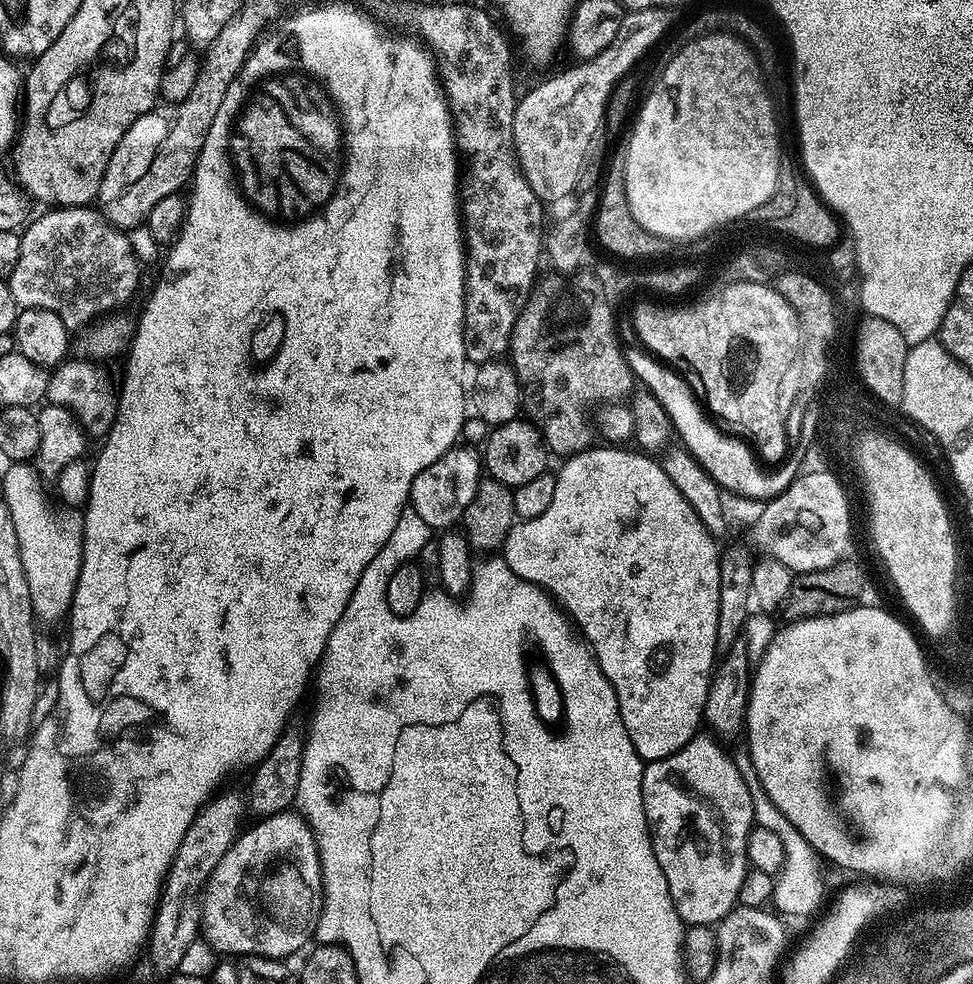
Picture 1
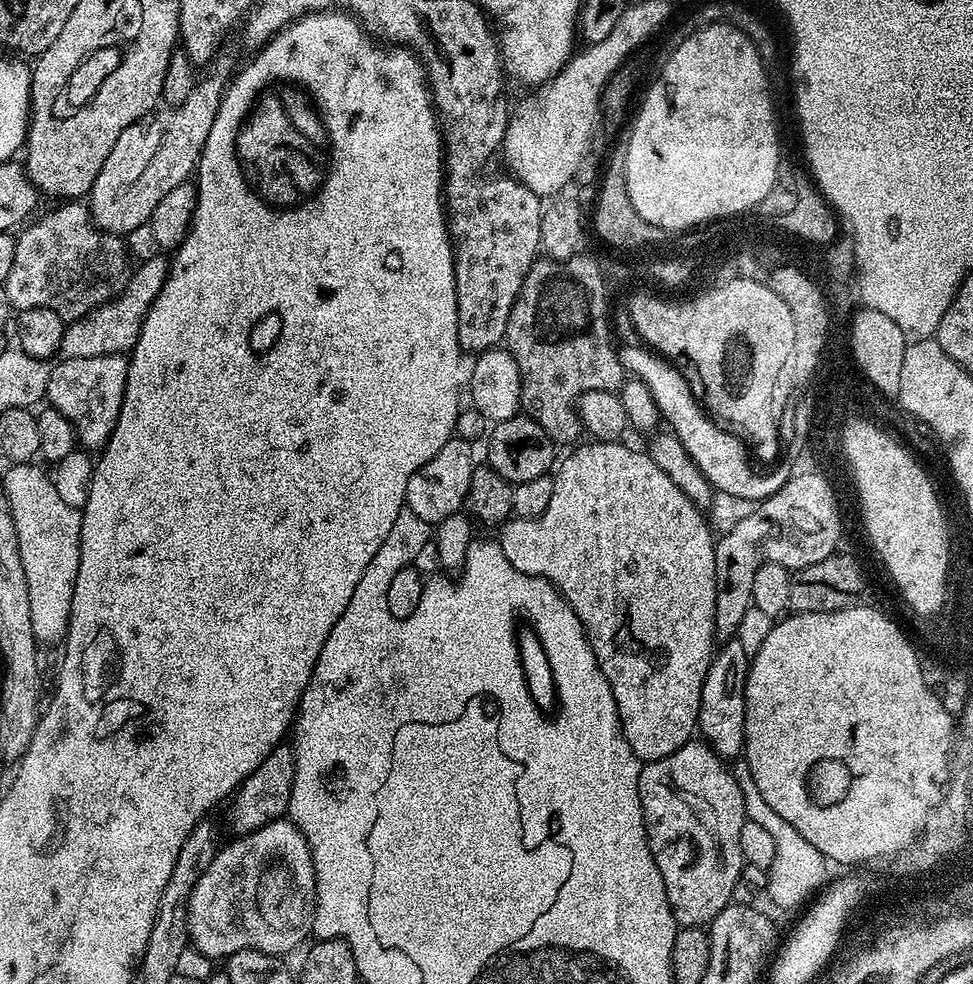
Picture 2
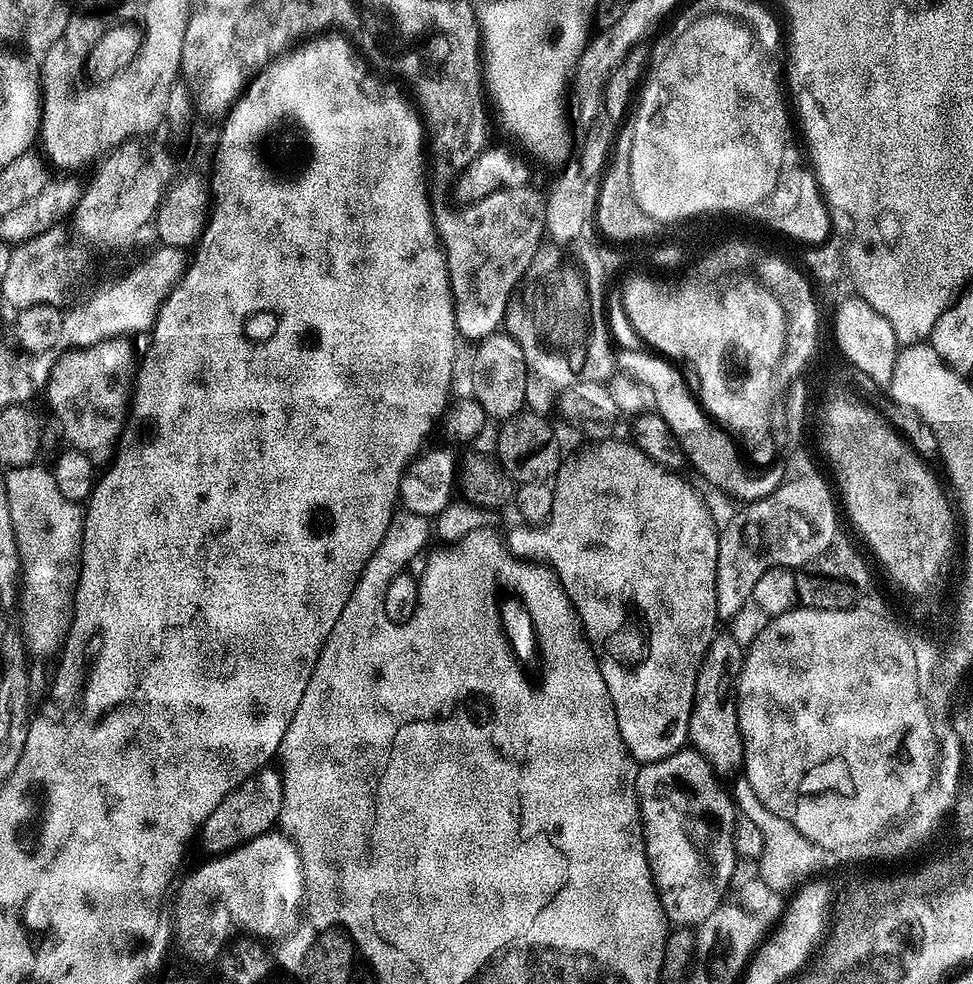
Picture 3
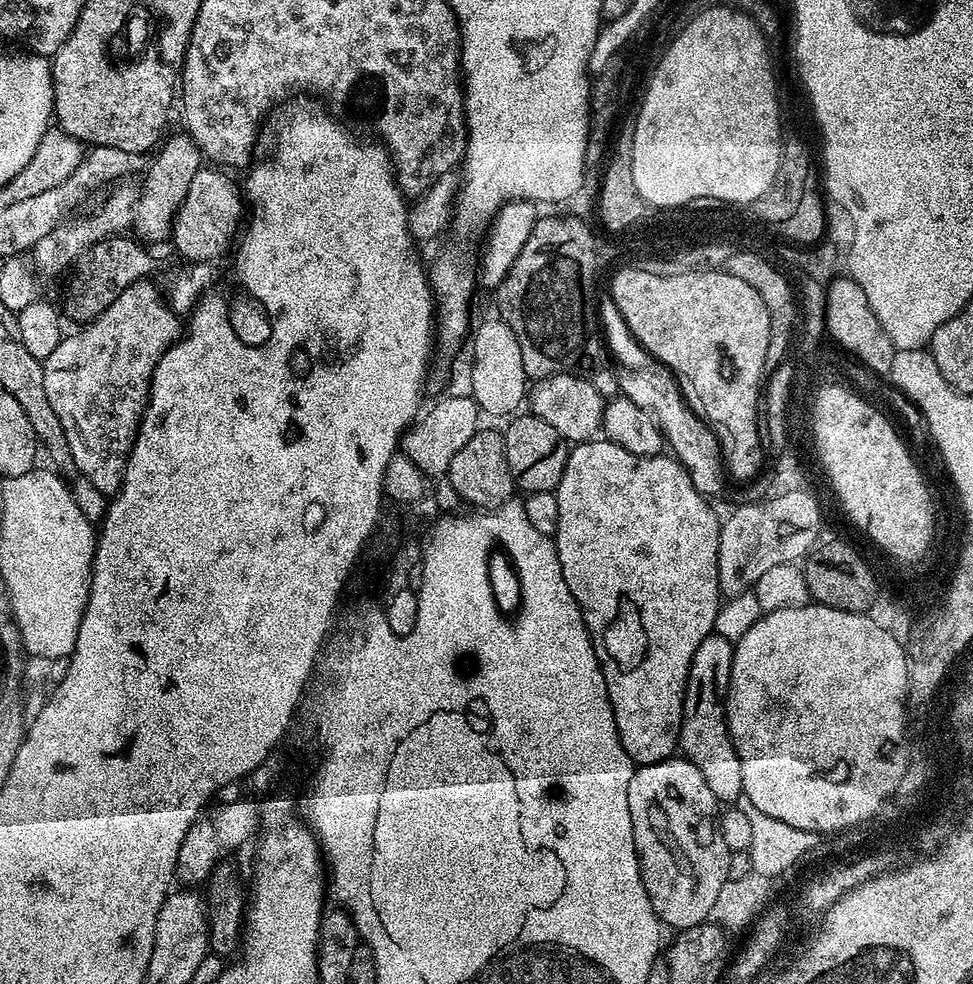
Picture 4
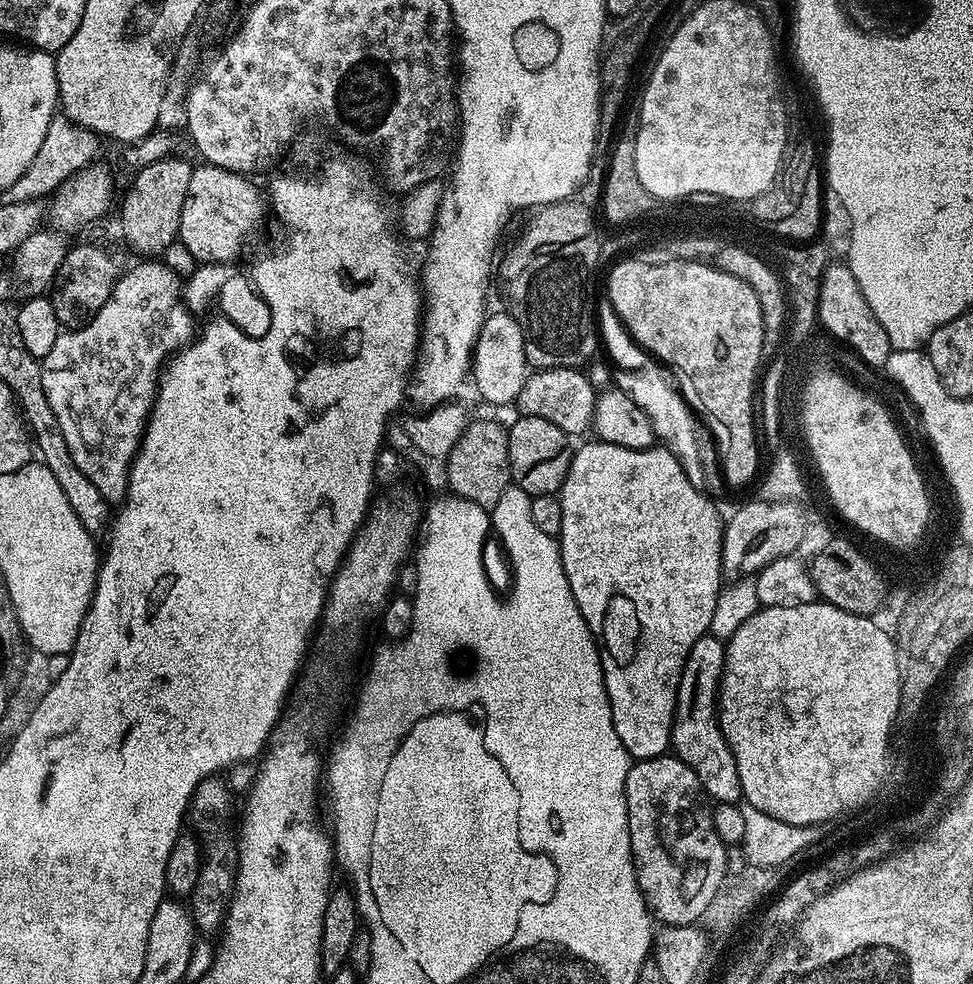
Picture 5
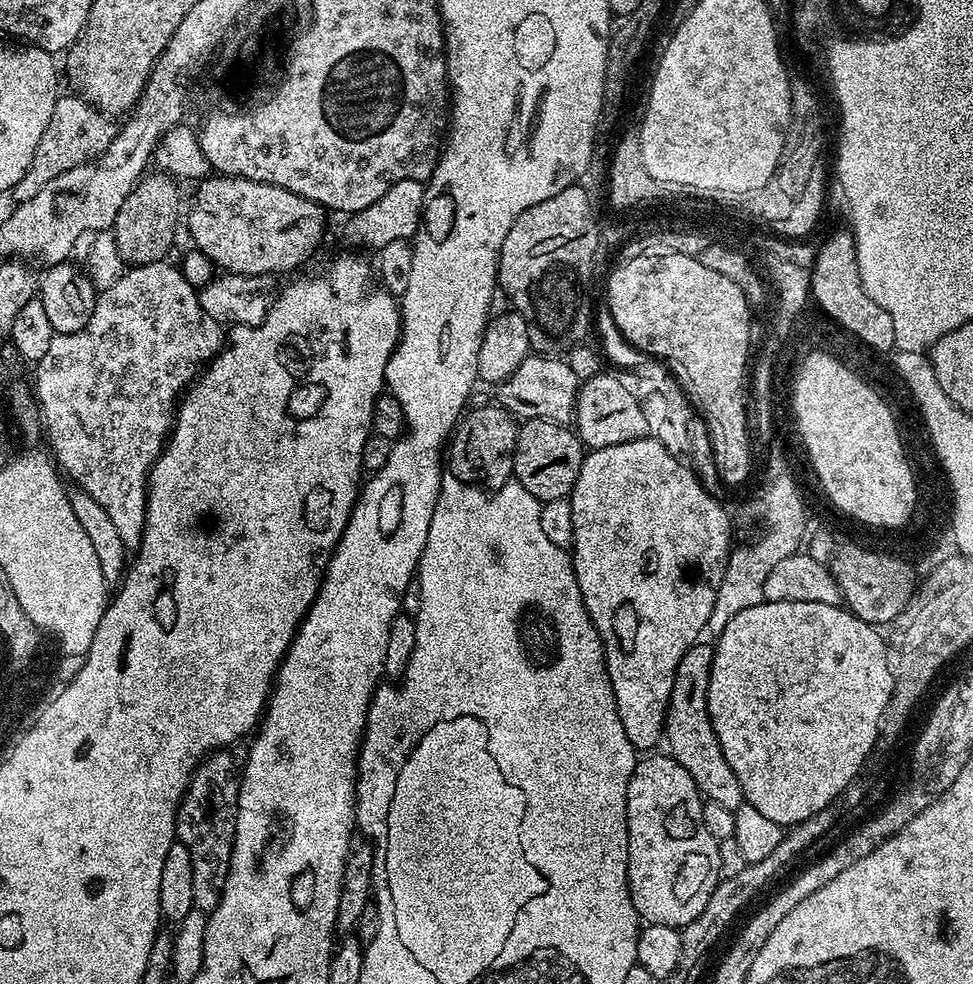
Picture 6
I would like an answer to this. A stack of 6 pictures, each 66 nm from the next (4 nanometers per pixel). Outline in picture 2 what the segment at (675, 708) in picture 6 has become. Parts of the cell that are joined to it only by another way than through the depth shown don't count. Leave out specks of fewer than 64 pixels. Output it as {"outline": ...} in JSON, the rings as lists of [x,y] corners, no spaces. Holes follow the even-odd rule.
{"outline":[[[735,638],[725,640],[715,649],[712,665],[706,670],[706,682],[702,682],[702,702],[696,719],[698,732],[703,743],[714,749],[725,762],[735,761],[744,750],[744,687],[749,663],[750,657],[745,650],[742,650],[742,642],[738,642]]]}

